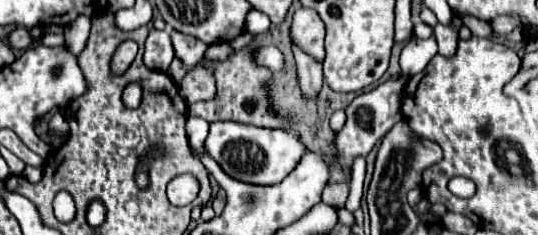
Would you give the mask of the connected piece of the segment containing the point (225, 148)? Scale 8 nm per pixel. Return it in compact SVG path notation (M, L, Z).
M212 122L206 148L222 170L248 184L276 184L284 180L284 176L290 174L290 170L300 162L300 156L306 152L304 142L294 130L258 128L240 122Z

